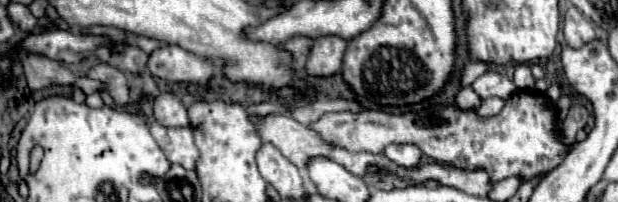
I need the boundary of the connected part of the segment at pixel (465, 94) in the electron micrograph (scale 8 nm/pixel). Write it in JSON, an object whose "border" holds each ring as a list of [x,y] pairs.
{"border":[[[463,87],[457,95],[457,103],[461,109],[479,109],[481,107],[481,97],[477,97],[477,93],[473,93],[471,87]]]}

